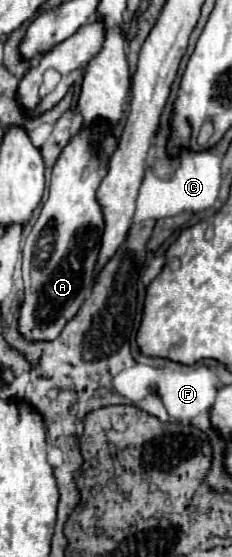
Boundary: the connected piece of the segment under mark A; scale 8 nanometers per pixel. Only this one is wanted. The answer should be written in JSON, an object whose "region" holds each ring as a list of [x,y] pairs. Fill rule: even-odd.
{"region":[[[108,124],[80,128],[62,150],[52,170],[50,196],[24,244],[24,300],[18,316],[18,332],[28,342],[56,340],[66,322],[76,316],[96,282],[96,256],[104,228],[104,218],[96,202],[96,190],[100,180],[106,176],[108,156],[114,148],[116,138]],[[92,140],[100,142],[100,154],[94,154],[90,144]]]}

